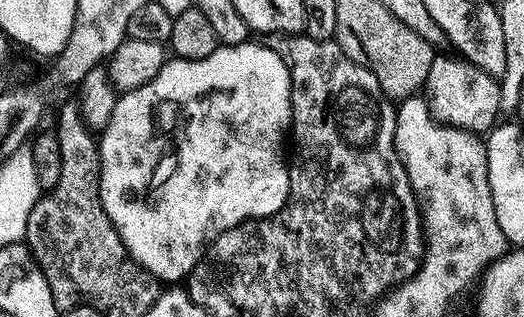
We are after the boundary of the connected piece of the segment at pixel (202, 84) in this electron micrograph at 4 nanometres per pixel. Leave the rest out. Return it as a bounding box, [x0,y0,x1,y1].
[99,41,293,285]

